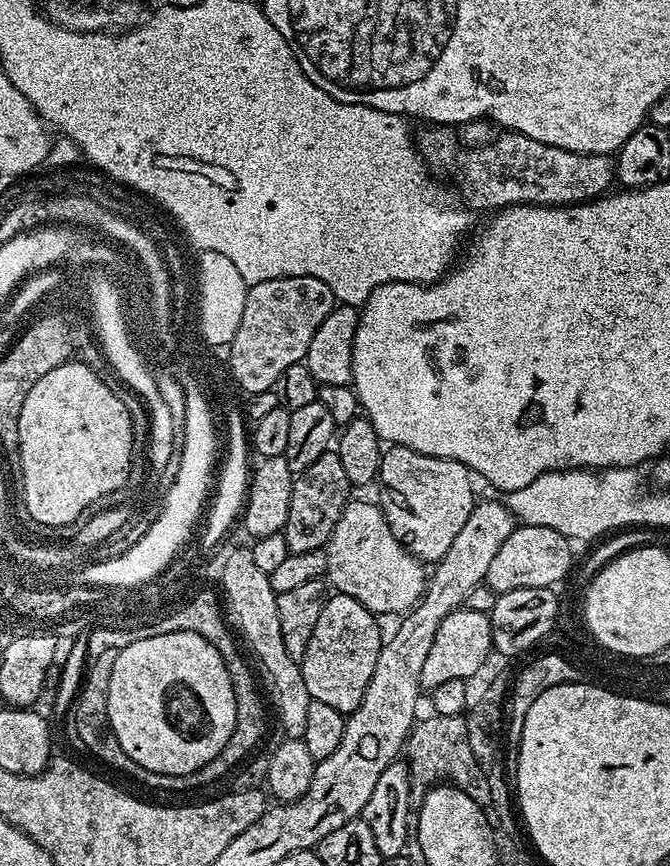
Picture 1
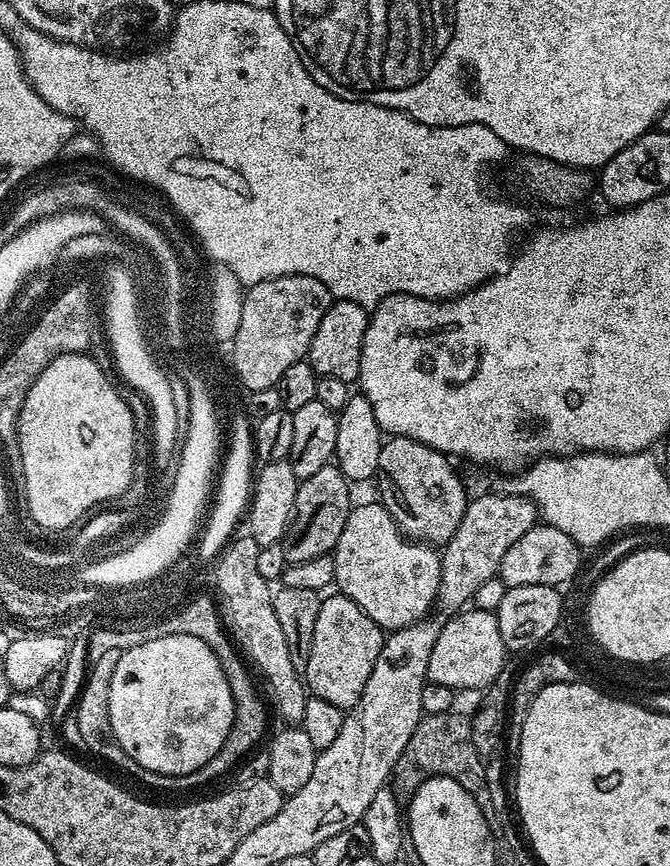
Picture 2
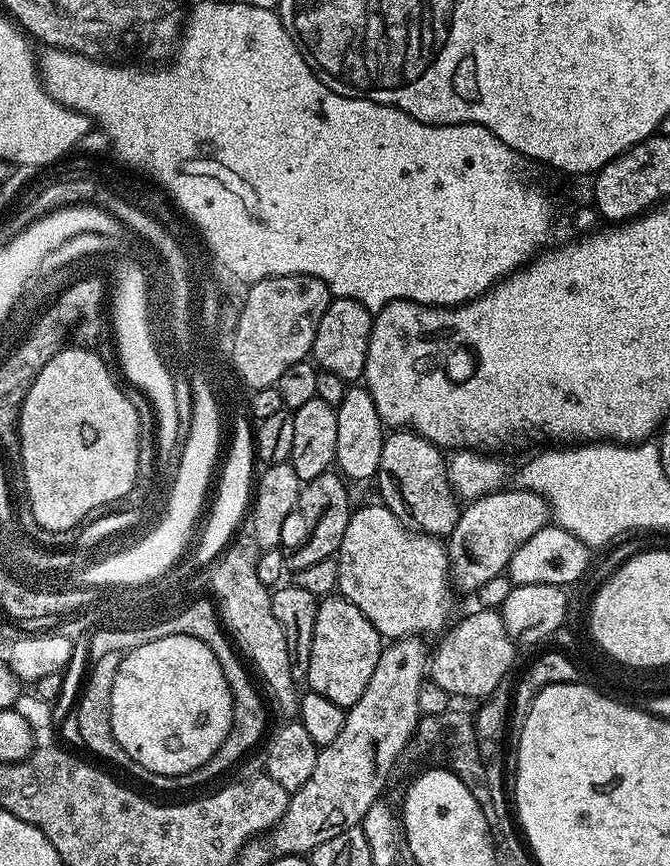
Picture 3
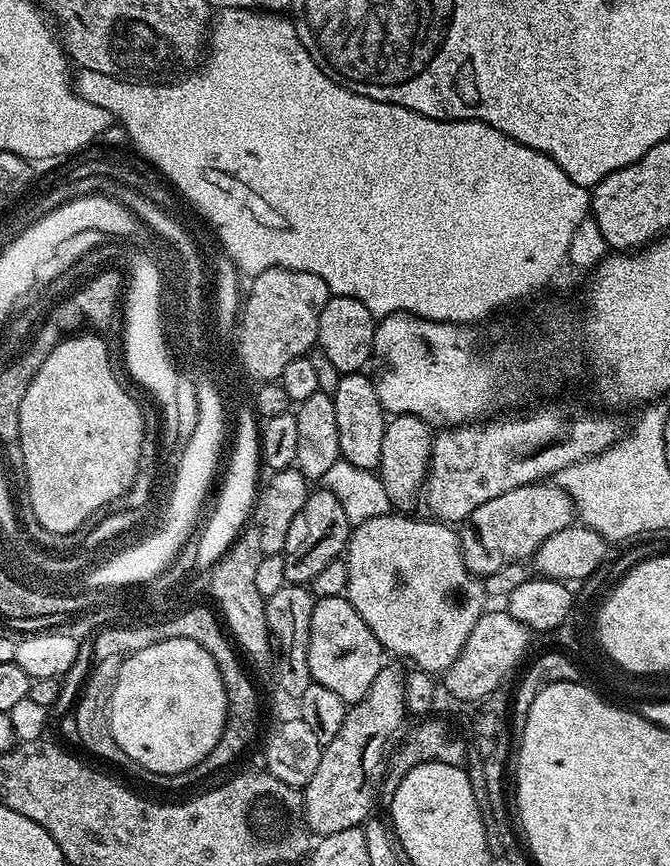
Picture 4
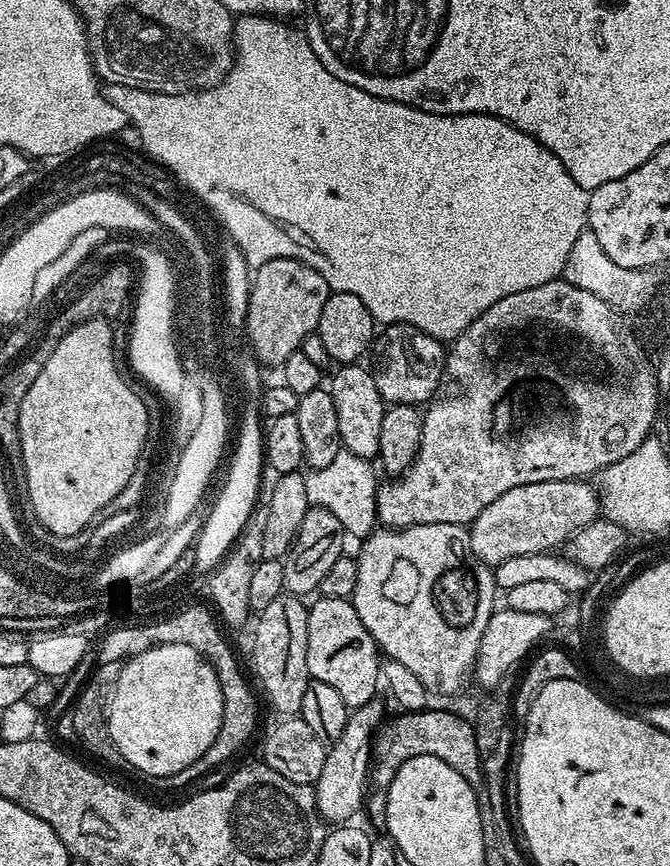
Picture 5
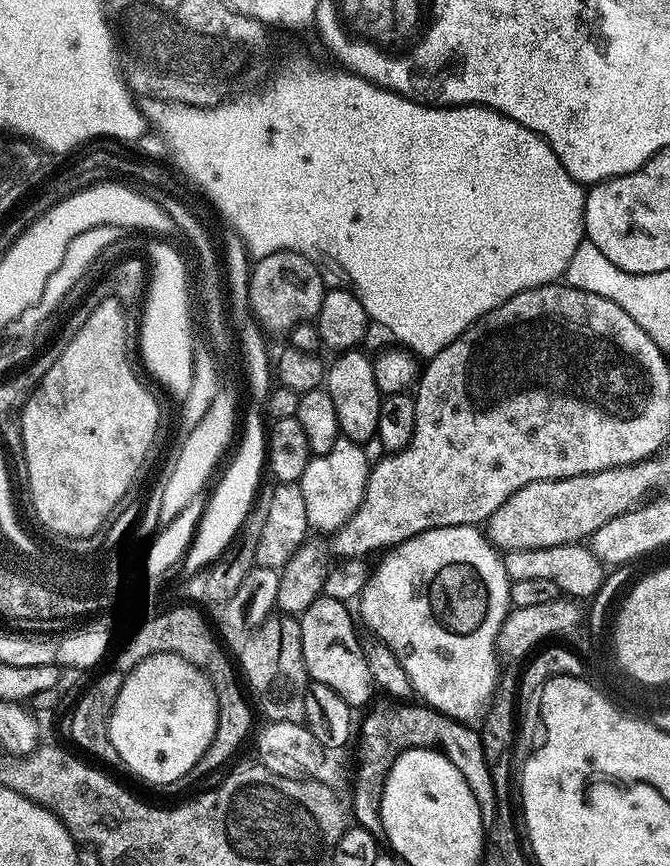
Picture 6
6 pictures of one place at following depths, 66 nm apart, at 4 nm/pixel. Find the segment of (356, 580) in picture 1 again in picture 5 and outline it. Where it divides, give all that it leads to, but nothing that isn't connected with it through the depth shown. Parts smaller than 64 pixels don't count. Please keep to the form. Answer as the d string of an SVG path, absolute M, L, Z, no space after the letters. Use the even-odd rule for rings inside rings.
M423 524L422 526L410 526L409 528L381 527L373 531L360 545L360 556L355 557L358 566L358 582L351 594L351 602L354 610L358 610L358 618L362 618L362 626L370 630L376 647L387 659L402 662L412 673L428 687L429 693L440 696L452 696L473 675L476 667L476 655L478 646L482 642L482 634L486 634L486 626L490 622L493 612L497 611L496 594L498 587L495 582L495 574L489 565L483 564L472 555L471 538L469 529L463 524Z

